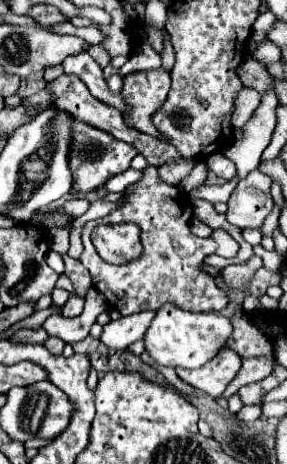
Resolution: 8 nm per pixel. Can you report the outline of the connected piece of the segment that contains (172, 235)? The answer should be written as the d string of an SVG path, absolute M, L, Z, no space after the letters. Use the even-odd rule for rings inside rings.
M146 166L142 178L124 190L124 204L112 210L108 216L92 220L84 226L82 242L84 252L80 262L90 270L92 286L104 294L110 308L116 308L122 316L138 314L144 310L158 310L166 302L174 302L190 312L218 312L226 306L226 294L214 284L214 276L202 270L204 258L218 254L222 258L234 258L238 242L226 230L214 230L208 238L198 238L190 232L193 209L186 192L172 184L166 184L154 166ZM100 224L138 224L142 230L142 256L128 264L110 264L100 258L90 244L90 232Z

